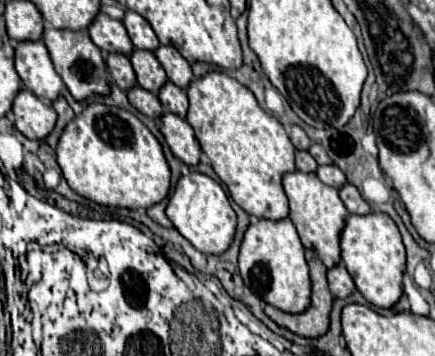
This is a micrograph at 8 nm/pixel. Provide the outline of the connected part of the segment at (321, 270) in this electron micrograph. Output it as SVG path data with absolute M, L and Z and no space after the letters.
M312 249L306 251L306 261L310 265L310 277L312 277L312 303L310 303L308 311L290 315L268 303L262 303L262 309L274 323L278 323L280 327L286 327L294 335L322 337L330 327L330 309L332 309L334 297L332 297L332 293L328 289L328 281L326 281L328 269L324 267L324 263L316 257L316 253Z

